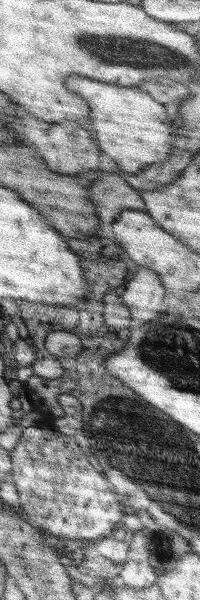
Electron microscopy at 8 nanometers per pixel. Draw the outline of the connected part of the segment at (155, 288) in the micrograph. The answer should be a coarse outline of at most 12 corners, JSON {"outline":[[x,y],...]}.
{"outline":[[139,267],[120,289],[134,326],[164,311],[159,275]]}

